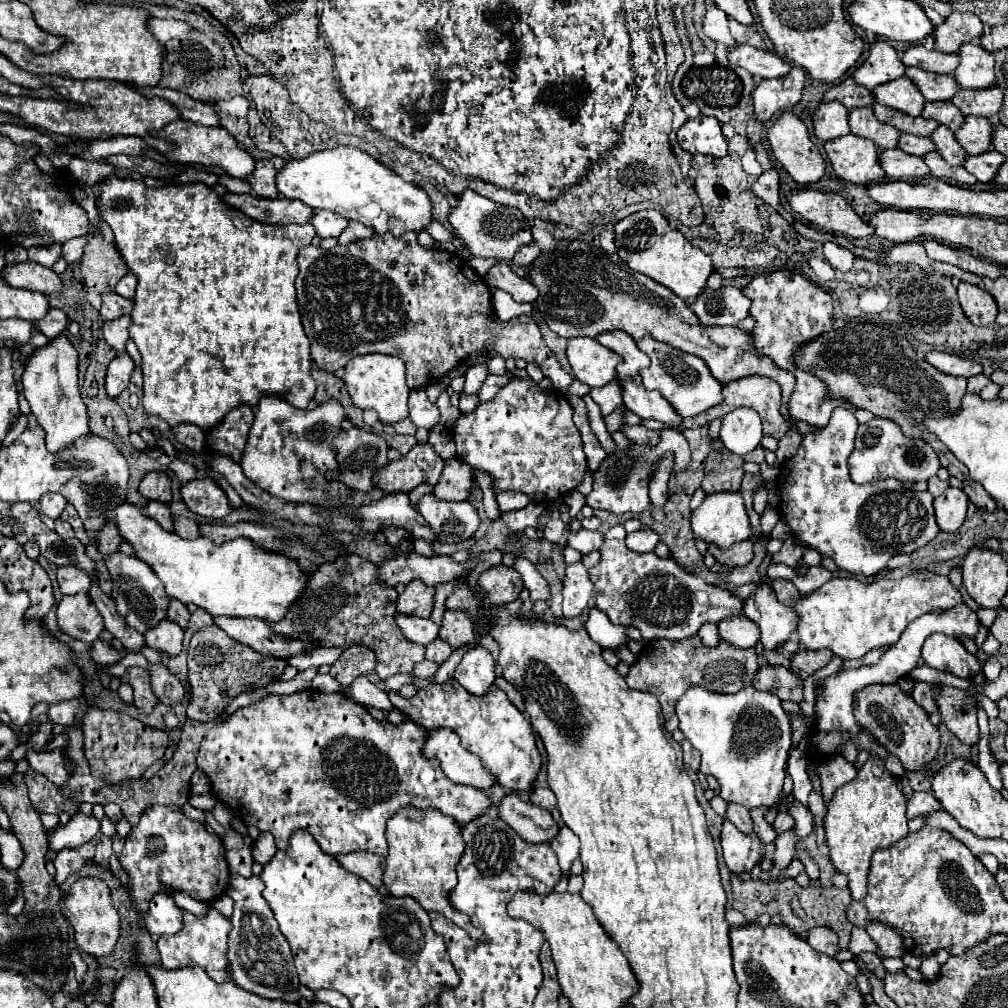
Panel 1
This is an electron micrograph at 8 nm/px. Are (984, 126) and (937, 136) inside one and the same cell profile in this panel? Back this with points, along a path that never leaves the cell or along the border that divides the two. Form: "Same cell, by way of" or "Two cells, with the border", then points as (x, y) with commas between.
Two cells, with the border (953, 132), (956, 141), (963, 147), (963, 150), (967, 153), (967, 155)

